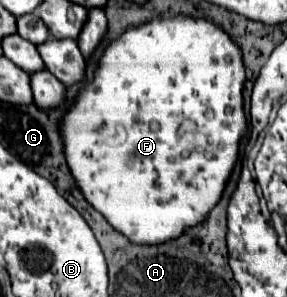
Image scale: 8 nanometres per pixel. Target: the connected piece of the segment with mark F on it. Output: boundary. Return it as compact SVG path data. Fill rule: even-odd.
M175 16L175 20L151 20L151 24L145 24L143 28L129 28L119 40L115 40L105 50L101 64L95 72L93 84L87 86L77 96L77 104L65 114L61 122L65 156L71 174L77 182L77 188L83 192L87 202L91 202L95 210L99 210L107 218L111 226L115 226L119 232L125 232L125 236L135 244L161 244L163 240L181 236L185 226L201 224L203 218L211 212L213 204L217 204L217 200L221 198L225 182L237 160L239 140L245 134L245 114L241 98L243 82L245 82L245 72L243 72L241 52L221 28L211 28L211 24L203 24L203 20L191 20L185 16ZM183 118L195 122L197 132L179 132Z

